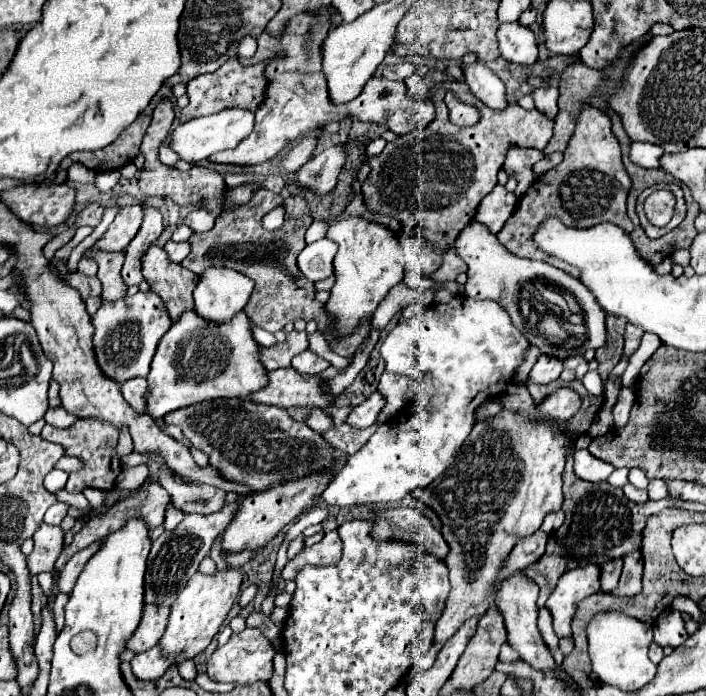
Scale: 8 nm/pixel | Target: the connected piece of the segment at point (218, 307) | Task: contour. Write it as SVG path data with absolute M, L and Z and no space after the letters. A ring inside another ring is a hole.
M208 268L194 290L194 312L204 320L224 324L242 312L252 296L254 282L230 268Z

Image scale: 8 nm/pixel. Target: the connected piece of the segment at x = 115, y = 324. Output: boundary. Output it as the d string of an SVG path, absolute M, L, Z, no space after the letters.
M150 290L128 296L126 300L102 302L98 312L92 316L92 326L96 328L94 348L98 366L108 378L116 380L118 384L124 384L130 378L148 374L156 344L168 332L172 322L166 312L166 306L162 304L162 298Z

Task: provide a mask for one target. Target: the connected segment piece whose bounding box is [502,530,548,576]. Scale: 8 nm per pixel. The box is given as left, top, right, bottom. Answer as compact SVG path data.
M542 530L534 532L528 538L522 538L510 552L510 560L506 560L506 568L502 576L520 574L524 568L538 562L538 556L542 556L542 552L546 550L546 540L548 540L548 534Z

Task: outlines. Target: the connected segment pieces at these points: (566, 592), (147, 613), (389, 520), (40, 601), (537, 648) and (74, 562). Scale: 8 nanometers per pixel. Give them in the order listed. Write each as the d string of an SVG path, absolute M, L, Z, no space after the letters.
M588 564L586 568L576 568L564 572L558 580L556 590L546 602L546 608L554 618L554 632L560 636L570 636L570 624L576 614L578 602L582 602L592 592L600 590L600 566Z
M156 604L144 606L142 624L138 626L138 632L134 632L134 636L128 640L126 646L134 652L144 652L156 646L158 640L162 638L162 632L166 630L168 616L170 616L170 608L160 608Z
M392 508L376 514L372 534L374 538L380 538L380 540L394 538L394 540L414 542L424 552L436 554L440 558L446 558L450 550L442 534L416 508Z
M32 580L32 596L34 596L34 618L36 618L36 630L40 628L40 610L48 602L44 592L40 592L40 586L36 580Z
M516 576L516 578L508 578L500 592L498 592L498 600L496 600L496 608L504 614L504 624L508 630L508 644L520 654L520 658L524 662L528 662L532 668L544 672L544 674L564 674L562 666L556 664L550 648L546 646L546 642L542 640L542 634L538 630L538 606L536 606L536 598L538 598L538 586L526 578L526 576Z
M104 538L98 540L98 542L94 542L94 544L90 544L90 546L84 548L82 552L76 552L76 554L68 560L68 564L62 568L60 578L58 578L58 582L56 582L56 586L58 586L60 592L68 592L68 594L72 592L72 588L74 588L74 584L76 584L76 580L78 580L82 568L84 568L84 564L98 552L98 548L102 546L102 542L104 542Z

